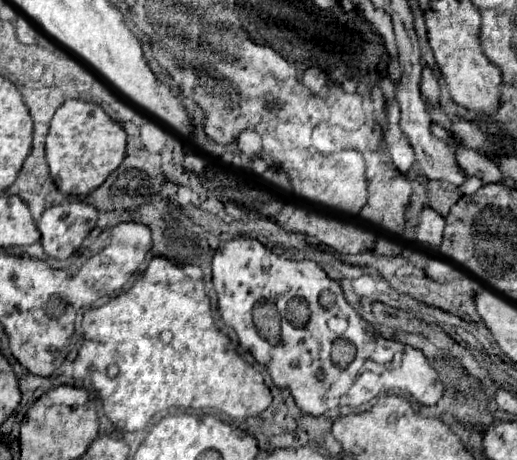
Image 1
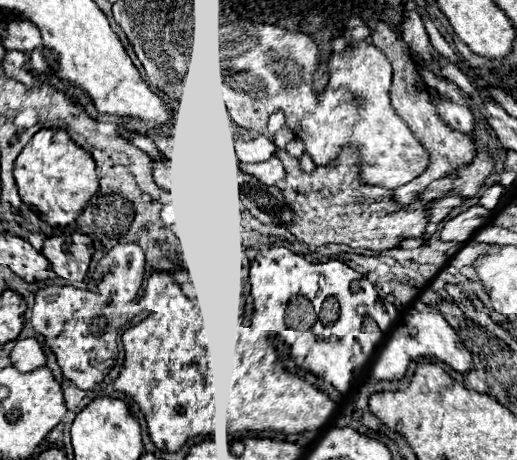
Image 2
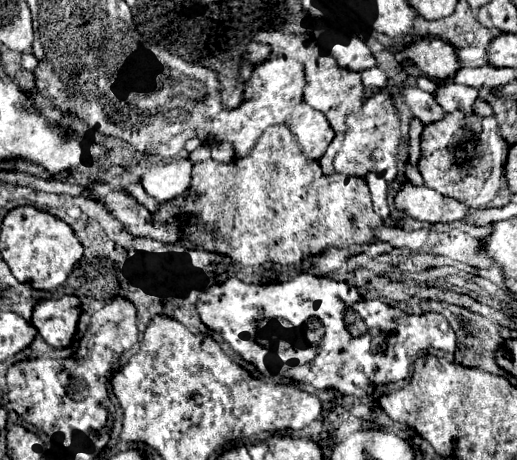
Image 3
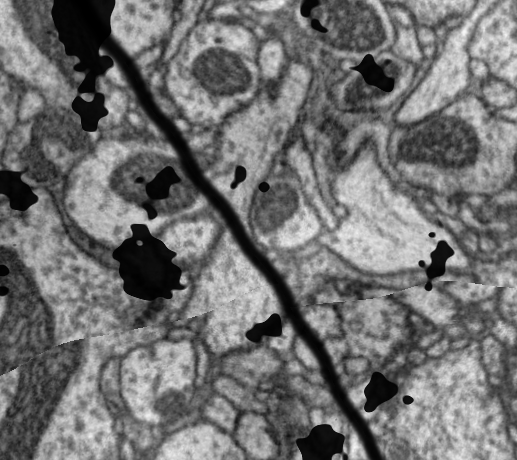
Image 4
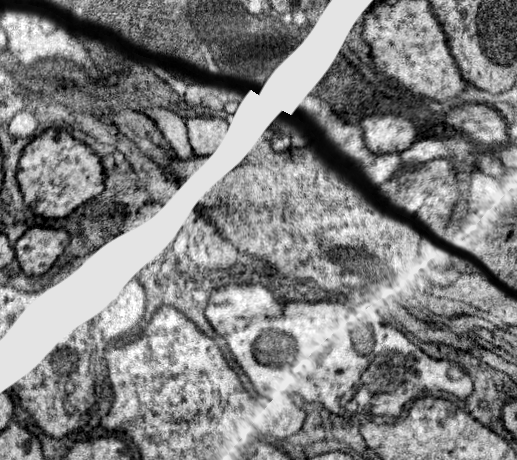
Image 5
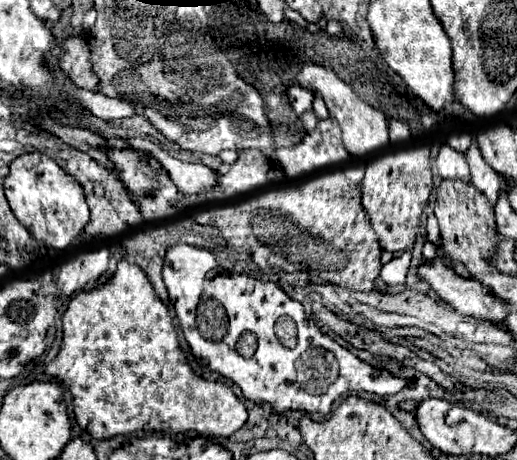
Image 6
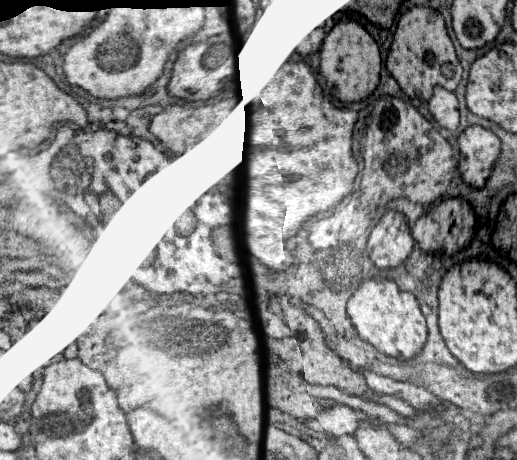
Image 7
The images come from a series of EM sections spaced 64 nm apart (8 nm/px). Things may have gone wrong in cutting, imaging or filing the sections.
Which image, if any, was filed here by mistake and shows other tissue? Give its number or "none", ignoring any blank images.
4

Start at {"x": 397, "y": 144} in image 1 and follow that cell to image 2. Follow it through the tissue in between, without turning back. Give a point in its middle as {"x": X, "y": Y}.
{"x": 461, "y": 119}

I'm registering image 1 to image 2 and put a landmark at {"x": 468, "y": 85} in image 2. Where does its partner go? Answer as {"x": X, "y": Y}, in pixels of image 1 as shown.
{"x": 435, "y": 127}

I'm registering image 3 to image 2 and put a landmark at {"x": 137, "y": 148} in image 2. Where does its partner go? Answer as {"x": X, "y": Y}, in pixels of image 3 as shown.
{"x": 104, "y": 203}

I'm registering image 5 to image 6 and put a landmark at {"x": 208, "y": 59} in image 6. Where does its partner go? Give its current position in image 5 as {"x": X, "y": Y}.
{"x": 191, "y": 48}

